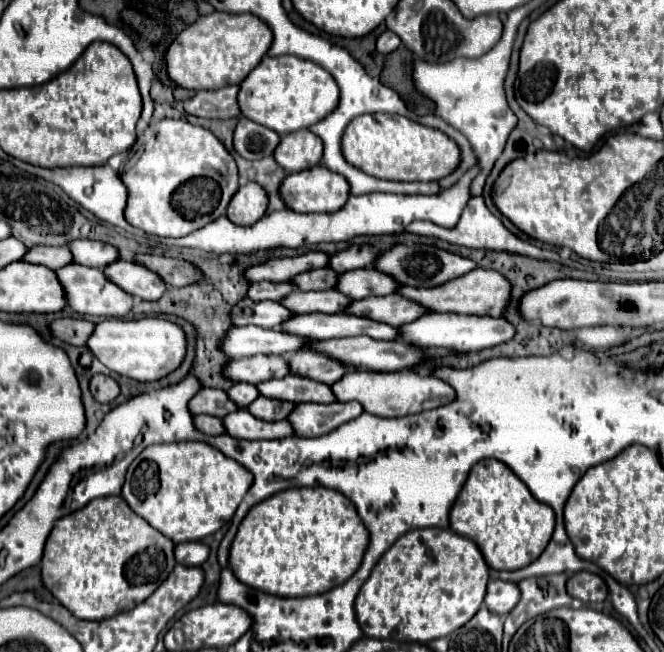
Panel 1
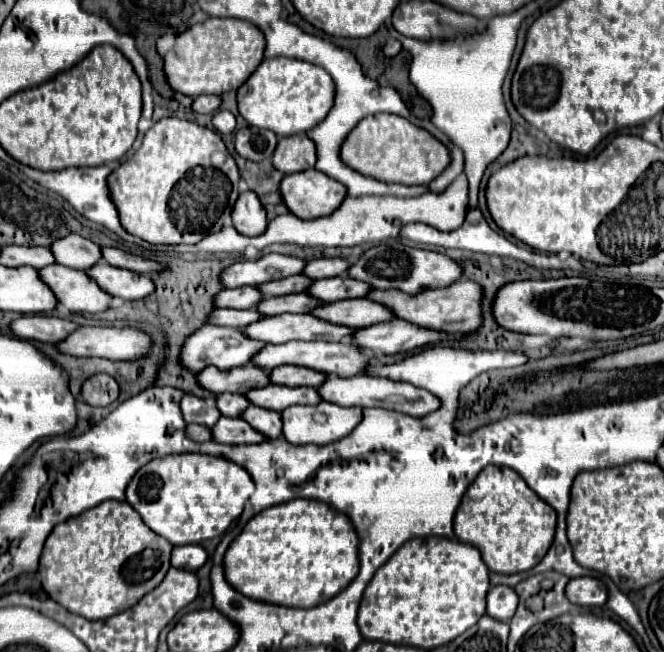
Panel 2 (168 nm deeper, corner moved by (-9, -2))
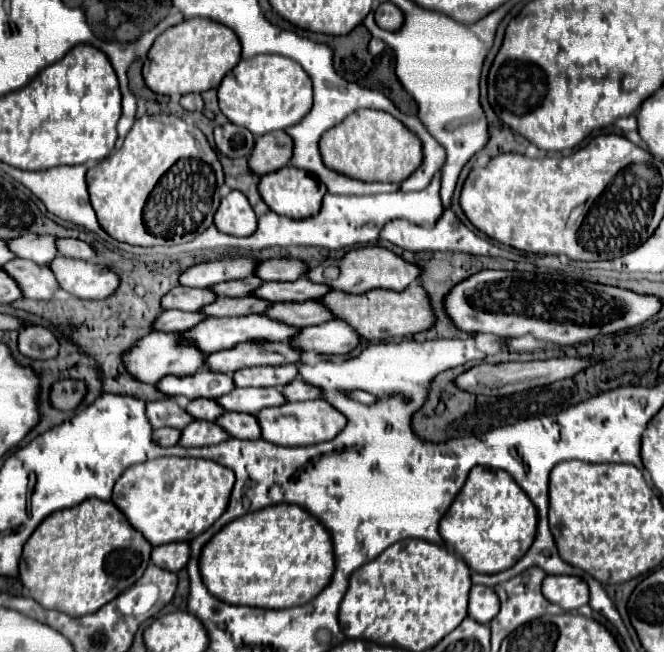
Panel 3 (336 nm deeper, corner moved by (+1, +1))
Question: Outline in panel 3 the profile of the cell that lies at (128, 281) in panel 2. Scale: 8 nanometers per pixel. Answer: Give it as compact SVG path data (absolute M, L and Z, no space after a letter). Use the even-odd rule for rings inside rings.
M57 256L49 264L57 276L57 284L77 298L109 298L117 290L119 278L107 266L101 266L91 260L73 260ZM93 294L93 296L87 296Z

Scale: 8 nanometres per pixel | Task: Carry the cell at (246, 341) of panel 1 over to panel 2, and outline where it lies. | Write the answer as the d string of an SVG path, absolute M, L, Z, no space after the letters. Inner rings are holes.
M205 325L203 329L195 331L183 345L181 351L181 363L193 371L203 371L207 365L215 365L219 369L231 369L239 365L247 365L265 347L263 341L249 339L243 331L239 329L227 329L227 327L217 327L217 325Z

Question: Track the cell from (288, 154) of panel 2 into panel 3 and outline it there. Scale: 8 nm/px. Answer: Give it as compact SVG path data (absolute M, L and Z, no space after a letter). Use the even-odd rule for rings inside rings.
M277 130L273 134L263 134L257 138L253 146L253 154L249 156L249 168L257 174L269 174L289 164L293 154L293 140L287 132Z

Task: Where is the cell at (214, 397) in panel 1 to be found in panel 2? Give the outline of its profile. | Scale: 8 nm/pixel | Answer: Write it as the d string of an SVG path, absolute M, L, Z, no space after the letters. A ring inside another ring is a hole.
M185 395L181 401L181 411L187 423L203 423L207 427L213 427L217 423L217 419L221 417L219 409L213 405L209 405L203 397L195 397L195 395Z

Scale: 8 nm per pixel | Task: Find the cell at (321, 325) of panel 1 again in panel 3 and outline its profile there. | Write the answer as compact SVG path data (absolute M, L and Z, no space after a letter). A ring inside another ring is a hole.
M249 314L249 316L239 316L239 318L205 318L205 322L201 322L201 326L193 326L193 330L181 332L181 338L189 340L189 342L197 342L197 348L203 354L211 354L217 350L233 348L241 342L287 342L297 332L299 332L297 328L271 320L263 314Z

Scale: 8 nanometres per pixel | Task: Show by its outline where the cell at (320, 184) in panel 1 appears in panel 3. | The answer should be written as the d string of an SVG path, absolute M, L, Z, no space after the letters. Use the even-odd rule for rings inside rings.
M285 166L281 170L275 170L275 172L261 176L257 188L259 188L263 202L269 208L273 208L275 214L281 214L281 216L287 216L287 218L309 218L309 216L317 214L317 210L321 210L323 196L327 194L323 182L319 182L309 172L295 168L295 166Z

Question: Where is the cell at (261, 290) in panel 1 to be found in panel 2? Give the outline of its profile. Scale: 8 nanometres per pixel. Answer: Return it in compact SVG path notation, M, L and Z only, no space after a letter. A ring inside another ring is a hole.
M239 287L239 289L223 289L217 295L215 305L231 307L231 309L253 309L263 299L265 299L265 295L259 293L257 287Z

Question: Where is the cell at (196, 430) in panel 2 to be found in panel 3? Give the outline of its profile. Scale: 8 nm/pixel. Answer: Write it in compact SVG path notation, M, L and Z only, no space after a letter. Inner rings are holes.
M161 428L161 430L153 430L153 440L167 448L167 446L175 446L179 442L179 430L173 428Z

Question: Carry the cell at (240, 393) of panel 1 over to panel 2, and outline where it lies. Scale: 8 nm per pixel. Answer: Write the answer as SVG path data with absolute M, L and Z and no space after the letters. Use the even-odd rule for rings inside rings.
M221 393L217 397L217 409L223 413L223 415L233 415L233 417L241 417L243 411L249 407L251 403L247 401L245 395L241 393Z

